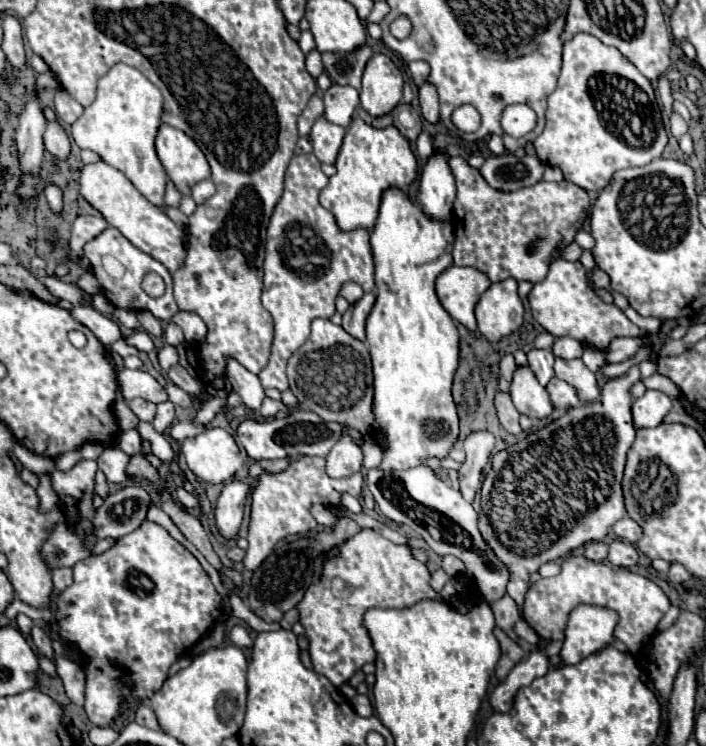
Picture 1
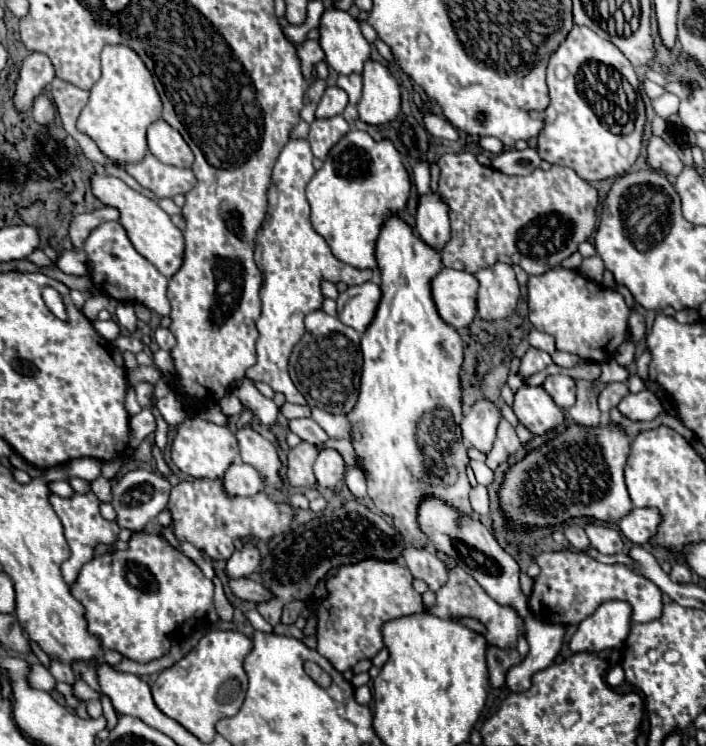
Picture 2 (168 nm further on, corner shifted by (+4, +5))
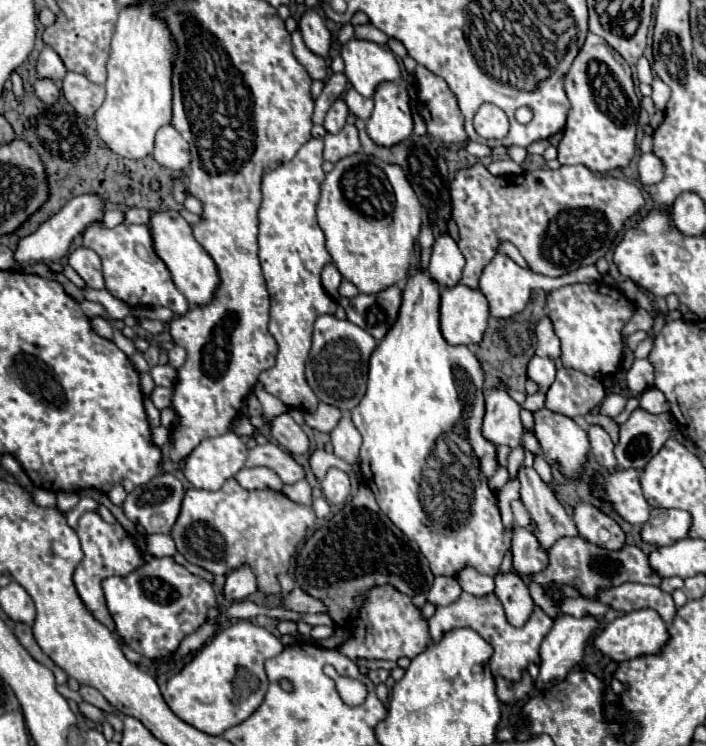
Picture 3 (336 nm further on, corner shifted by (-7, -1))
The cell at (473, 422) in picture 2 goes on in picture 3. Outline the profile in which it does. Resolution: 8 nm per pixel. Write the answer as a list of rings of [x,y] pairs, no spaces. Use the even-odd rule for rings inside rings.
[[[492,391],[486,397],[486,413],[482,423],[484,439],[494,445],[506,445],[514,449],[522,441],[522,431],[520,405],[506,391]]]

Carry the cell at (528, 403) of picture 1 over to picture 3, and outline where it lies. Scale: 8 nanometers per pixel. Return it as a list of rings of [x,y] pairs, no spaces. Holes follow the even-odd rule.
[[[542,407],[542,409],[534,411],[534,435],[542,447],[544,459],[550,463],[550,467],[558,469],[566,477],[578,477],[578,471],[582,469],[586,455],[590,451],[590,441],[586,437],[586,431],[574,419]]]

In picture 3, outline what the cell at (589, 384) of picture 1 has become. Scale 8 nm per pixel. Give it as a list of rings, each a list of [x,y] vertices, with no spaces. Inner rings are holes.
[[[594,423],[588,425],[586,433],[588,433],[590,445],[592,445],[592,453],[596,455],[598,463],[602,463],[608,471],[616,469],[618,463],[616,463],[616,457],[614,457],[614,443],[612,443],[610,435],[600,425],[594,425]]]

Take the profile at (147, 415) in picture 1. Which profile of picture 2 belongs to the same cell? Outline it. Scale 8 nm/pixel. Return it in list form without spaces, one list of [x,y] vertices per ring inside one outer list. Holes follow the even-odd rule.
[[[139,383],[135,389],[137,389],[137,401],[139,401],[139,405],[141,405],[141,407],[149,405],[149,401],[151,401],[151,397],[153,397],[153,391],[155,391],[155,387],[153,387],[151,383]]]

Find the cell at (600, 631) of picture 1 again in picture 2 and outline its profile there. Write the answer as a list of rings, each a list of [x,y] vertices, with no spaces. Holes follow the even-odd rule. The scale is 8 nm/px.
[[[609,601],[593,615],[579,623],[577,633],[571,637],[571,651],[599,653],[603,649],[619,647],[631,631],[631,605],[627,601]]]

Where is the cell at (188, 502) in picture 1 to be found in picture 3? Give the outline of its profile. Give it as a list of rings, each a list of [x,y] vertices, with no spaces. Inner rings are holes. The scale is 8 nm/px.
[[[148,535],[148,553],[154,557],[172,557],[176,553],[176,545],[170,535]]]

